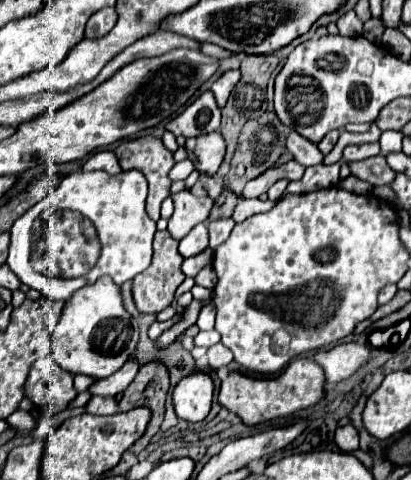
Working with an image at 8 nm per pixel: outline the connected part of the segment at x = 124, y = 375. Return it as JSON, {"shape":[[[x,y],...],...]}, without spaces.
{"shape":[[[131,356],[127,360],[127,366],[123,366],[123,370],[119,370],[119,374],[113,374],[111,378],[97,380],[89,390],[91,390],[91,394],[99,394],[99,396],[117,396],[133,382],[137,370],[139,370],[139,364]]]}

